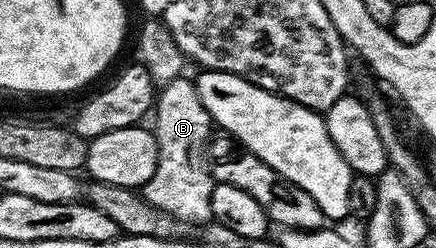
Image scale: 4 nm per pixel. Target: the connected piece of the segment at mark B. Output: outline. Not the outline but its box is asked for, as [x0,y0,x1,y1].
[143,78,214,226]

